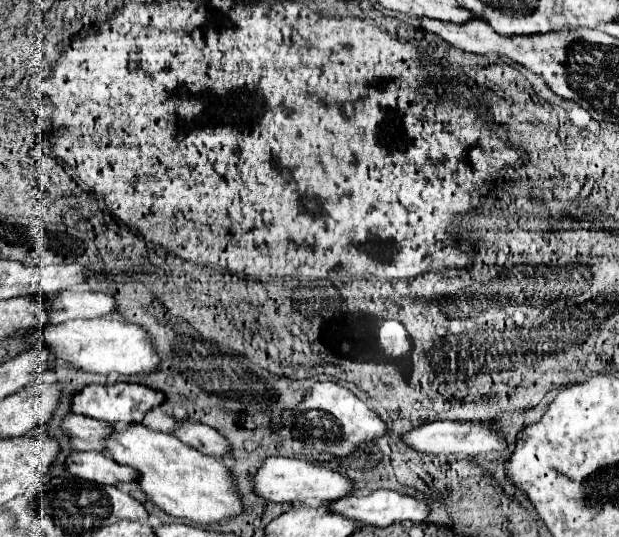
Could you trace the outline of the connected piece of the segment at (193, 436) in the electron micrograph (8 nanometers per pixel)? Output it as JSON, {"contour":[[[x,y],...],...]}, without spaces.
{"contour":[[[179,421],[179,427],[173,429],[173,435],[177,435],[183,443],[199,449],[205,455],[217,455],[225,457],[227,455],[227,441],[209,425],[203,423],[193,423],[193,421]]]}

